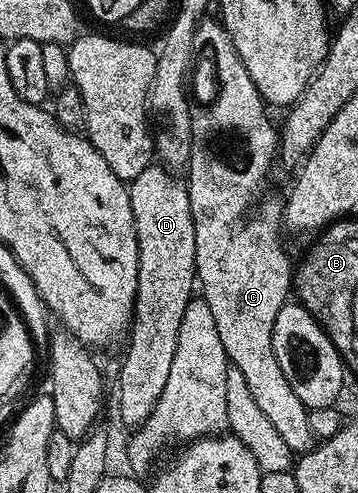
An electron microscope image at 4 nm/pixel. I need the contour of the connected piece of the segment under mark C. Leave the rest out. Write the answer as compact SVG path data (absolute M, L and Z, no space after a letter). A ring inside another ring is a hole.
M205 17L201 19L200 24L196 26L194 41L192 42L193 52L209 51L212 54L212 63L216 66L216 100L209 105L208 111L212 114L212 120L207 123L206 120L197 118L192 125L192 156L186 168L186 186L190 201L190 213L193 215L194 225L194 253L196 254L196 279L198 280L199 290L202 292L202 298L205 303L210 305L211 314L214 316L215 326L218 328L219 340L222 341L222 349L226 349L228 361L231 366L236 367L246 377L246 383L250 387L251 396L254 397L255 404L262 409L263 416L275 426L279 436L286 441L293 453L303 453L312 450L314 446L314 436L310 429L308 420L309 408L304 406L302 401L298 401L298 393L290 389L290 381L286 381L286 373L282 373L282 365L278 365L278 357L274 357L274 321L278 321L278 313L284 308L285 303L289 302L290 292L294 287L294 263L288 260L288 255L284 252L284 247L280 244L280 227L282 228L282 203L279 199L268 199L252 215L252 206L256 203L256 198L260 195L260 190L264 187L264 182L268 179L268 174L272 171L272 162L275 164L278 159L278 127L268 120L266 104L264 98L258 93L258 85L254 85L254 80L250 78L250 72L246 70L246 65L242 65L242 57L238 57L238 49L234 49L234 41L230 33L225 29L223 22L219 18ZM208 131L212 135L229 135L232 139L240 142L240 152L237 155L231 155L228 147L224 143L212 143L208 147Z

